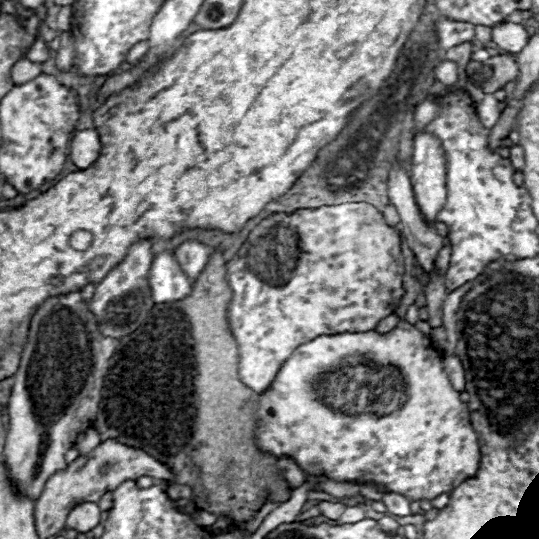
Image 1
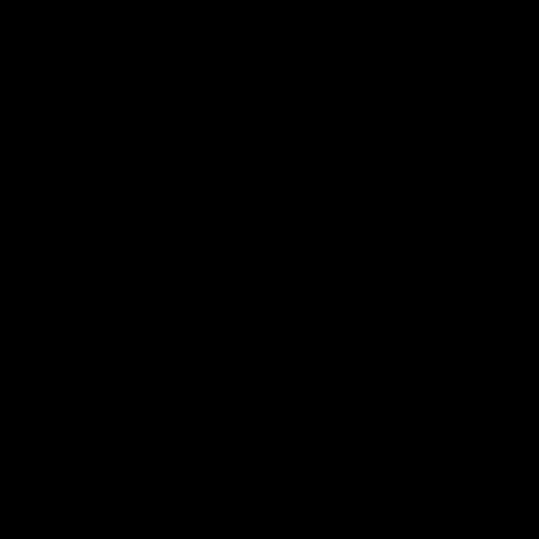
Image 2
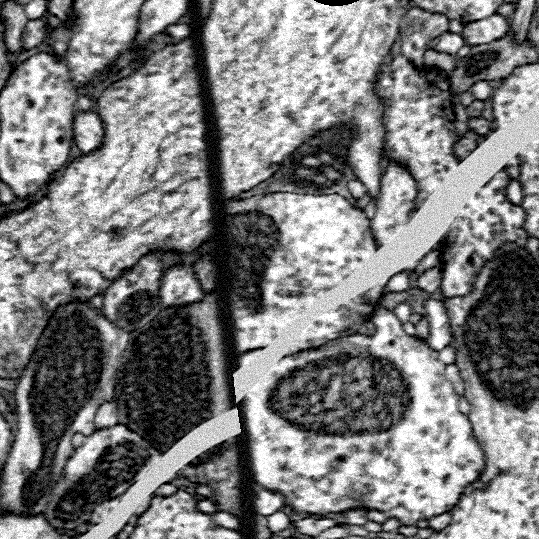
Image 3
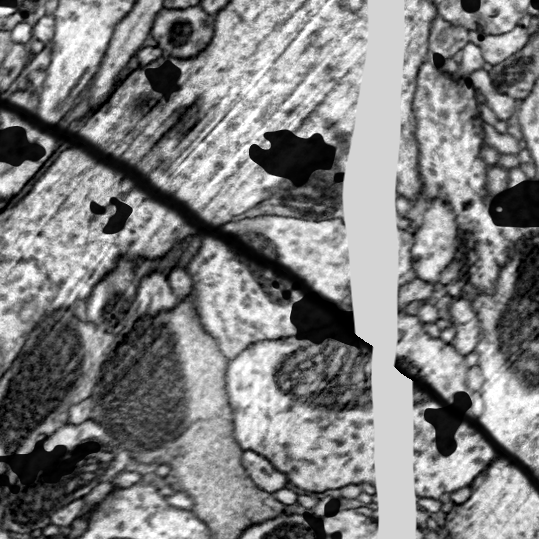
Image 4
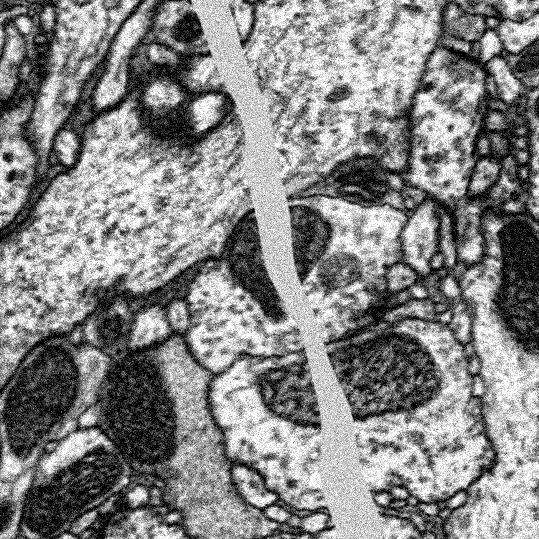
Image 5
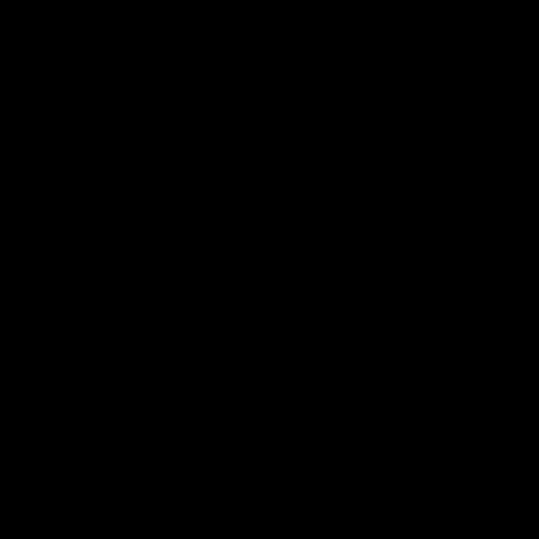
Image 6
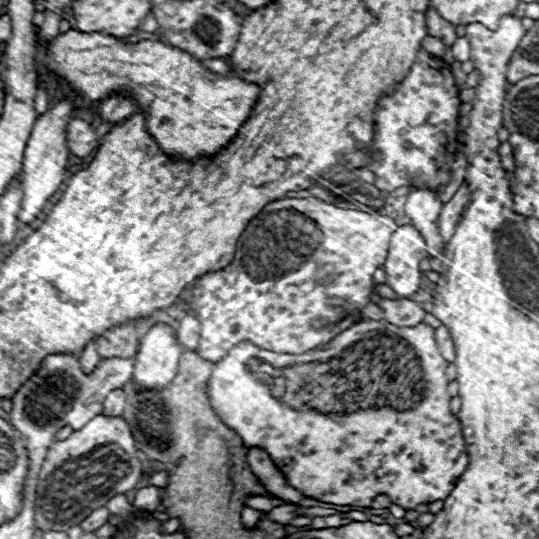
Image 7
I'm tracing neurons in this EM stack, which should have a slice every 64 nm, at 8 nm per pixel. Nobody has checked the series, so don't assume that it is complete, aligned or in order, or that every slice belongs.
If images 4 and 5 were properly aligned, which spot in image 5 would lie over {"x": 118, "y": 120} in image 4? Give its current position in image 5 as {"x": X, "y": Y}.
{"x": 135, "y": 110}

